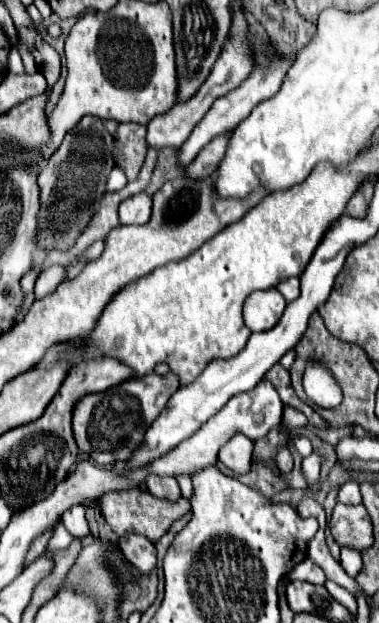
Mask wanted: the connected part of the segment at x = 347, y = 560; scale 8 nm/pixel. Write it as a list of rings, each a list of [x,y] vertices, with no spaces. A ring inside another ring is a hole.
[[[342,546],[340,548],[340,560],[342,560],[342,566],[344,566],[346,574],[352,576],[352,578],[356,578],[356,574],[360,572],[363,564],[360,552],[354,550],[354,548],[350,548],[350,546]]]

